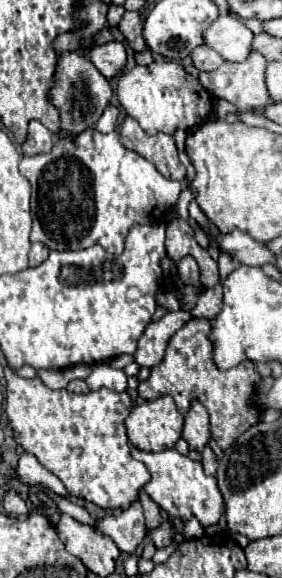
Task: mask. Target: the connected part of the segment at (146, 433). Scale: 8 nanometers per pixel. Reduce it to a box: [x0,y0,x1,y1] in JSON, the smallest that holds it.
[125,396,183,452]

